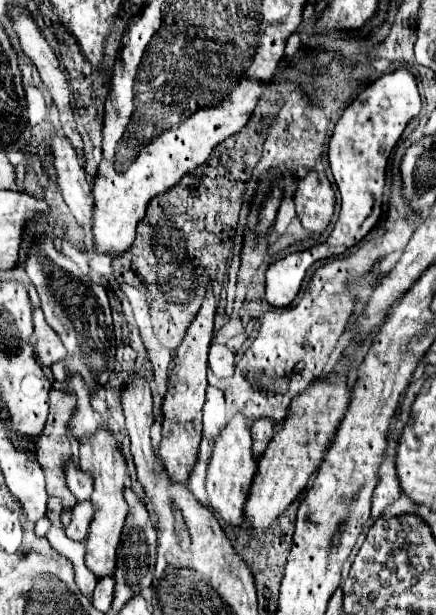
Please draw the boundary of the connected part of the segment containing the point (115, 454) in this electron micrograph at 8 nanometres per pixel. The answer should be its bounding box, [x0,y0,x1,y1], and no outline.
[80,422,128,578]

